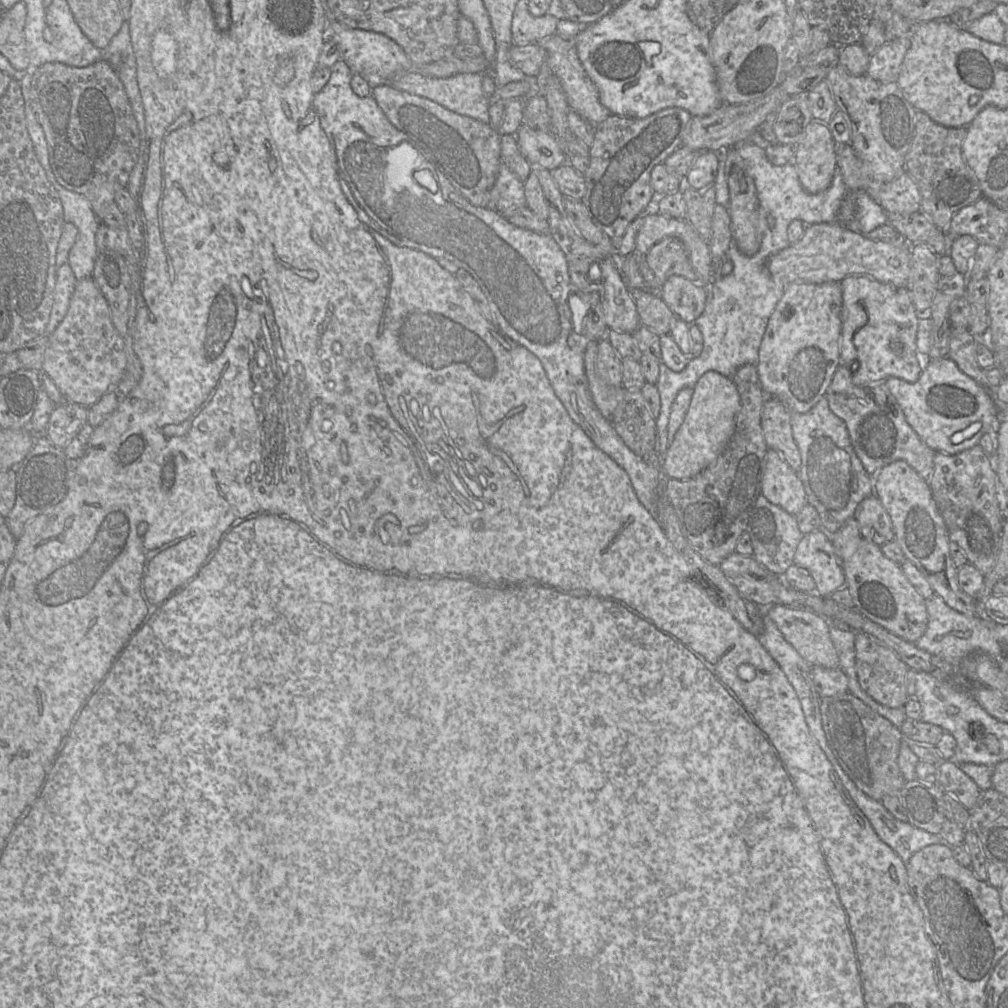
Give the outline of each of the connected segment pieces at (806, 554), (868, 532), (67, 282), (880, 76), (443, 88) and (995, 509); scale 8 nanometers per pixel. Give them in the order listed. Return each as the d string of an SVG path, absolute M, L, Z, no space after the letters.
M816 530L804 535L795 551L794 564L806 569L816 583L816 593L830 597L846 584L841 561L835 554L831 535Z
M874 493L860 502L854 517L859 524L862 538L879 546L894 539L891 518Z
M66 262L57 270L55 288L53 291L53 304L45 334L50 336L65 317L70 299L74 293L77 279L71 266Z
M900 37L884 44L870 55L865 75L882 83L896 82L910 43L910 37Z
M408 72L393 77L393 79L387 83L411 95L427 98L459 115L471 117L483 123L489 123L490 121L490 98L484 94L482 88L482 74L467 73L457 74L448 78L434 78L419 73Z
M976 445L958 454L936 452L933 463L934 471L928 484L949 539L964 550L968 563L985 575L998 556L1003 522L994 461Z

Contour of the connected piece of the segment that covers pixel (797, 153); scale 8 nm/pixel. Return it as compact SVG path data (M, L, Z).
M812 121L807 126L803 139L794 146L793 163L797 167L800 183L807 193L818 194L831 185L837 169L837 144L828 124Z

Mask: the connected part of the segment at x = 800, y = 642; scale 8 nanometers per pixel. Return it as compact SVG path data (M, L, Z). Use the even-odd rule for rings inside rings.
M785 605L768 606L765 608L765 616L776 624L785 640L811 666L825 668L839 667L838 655L830 638L830 625L828 620L810 610Z

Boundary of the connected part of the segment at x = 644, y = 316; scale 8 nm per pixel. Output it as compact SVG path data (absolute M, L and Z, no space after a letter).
M647 289L629 290L637 308L640 325L653 330L658 336L669 335L678 318L661 298Z

